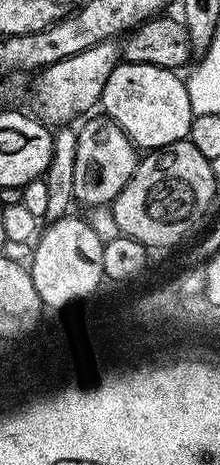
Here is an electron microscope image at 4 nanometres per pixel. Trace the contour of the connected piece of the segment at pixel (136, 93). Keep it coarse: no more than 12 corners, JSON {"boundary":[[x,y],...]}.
{"boundary":[[117,64],[103,111],[140,150],[189,139],[187,83]]}

